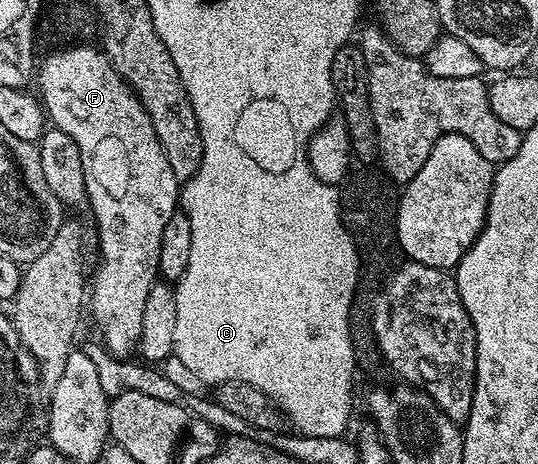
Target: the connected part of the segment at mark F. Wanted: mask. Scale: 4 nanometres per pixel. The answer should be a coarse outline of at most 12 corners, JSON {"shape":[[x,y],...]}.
{"shape":[[101,48],[36,73],[80,151],[102,266],[88,313],[138,348],[180,205],[150,114]]}

